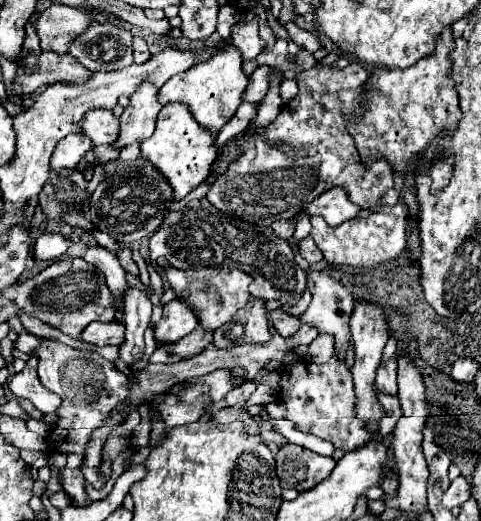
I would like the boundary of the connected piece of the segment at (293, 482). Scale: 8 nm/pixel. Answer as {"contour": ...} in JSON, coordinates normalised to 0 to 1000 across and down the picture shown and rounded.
{"contour":[[[595,848],[574,868],[574,906],[586,937],[611,937],[620,944],[644,940],[682,917],[694,898],[694,883],[665,875],[632,856]]]}

